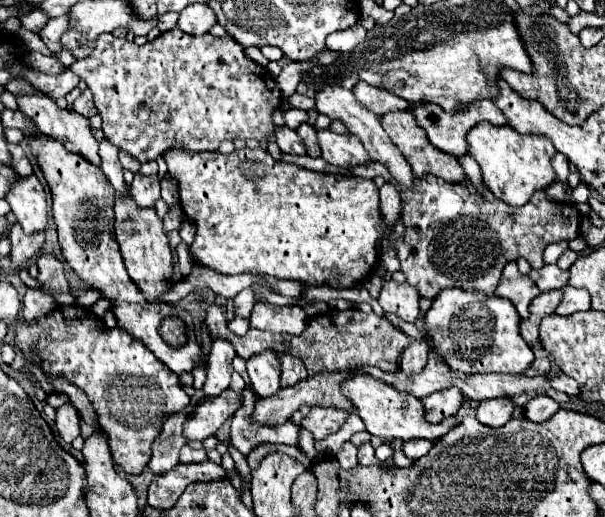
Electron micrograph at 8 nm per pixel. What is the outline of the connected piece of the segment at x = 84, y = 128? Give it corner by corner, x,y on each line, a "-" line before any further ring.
18,97
18,105
20,105
22,113
26,113
30,119
34,119
34,123
36,123
36,127
38,127
40,133
44,133
44,135
60,141
68,151
82,155
92,165
100,167
102,159
98,155
98,141
92,135
90,123
88,123
88,119
84,115
80,115
78,111
58,109
56,103
52,99
48,99
48,97

